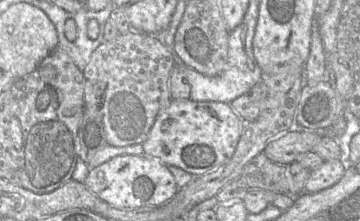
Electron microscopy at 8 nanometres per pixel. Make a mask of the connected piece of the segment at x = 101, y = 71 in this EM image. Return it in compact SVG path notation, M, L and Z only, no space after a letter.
M142 32L120 34L114 41L104 42L94 50L82 71L85 80L84 101L87 110L96 111L100 116L108 145L124 147L142 144L147 139L157 115L171 100L169 78L175 66L174 54L157 38Z

